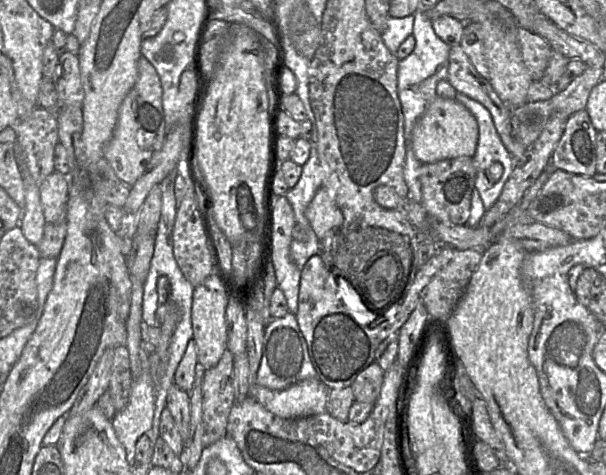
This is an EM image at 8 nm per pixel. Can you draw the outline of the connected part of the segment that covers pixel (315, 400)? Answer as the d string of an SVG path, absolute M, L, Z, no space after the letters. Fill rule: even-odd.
M312 378L281 391L249 385L247 397L254 398L274 415L289 419L326 412L329 390L319 378Z

